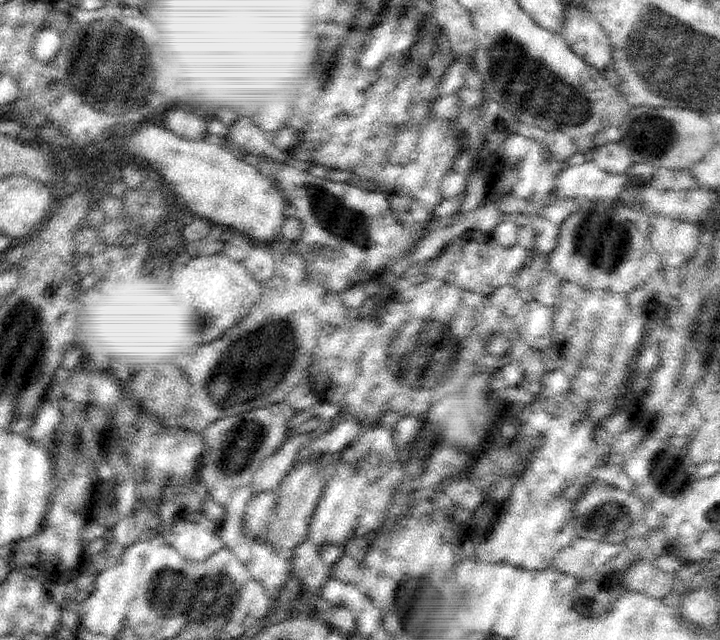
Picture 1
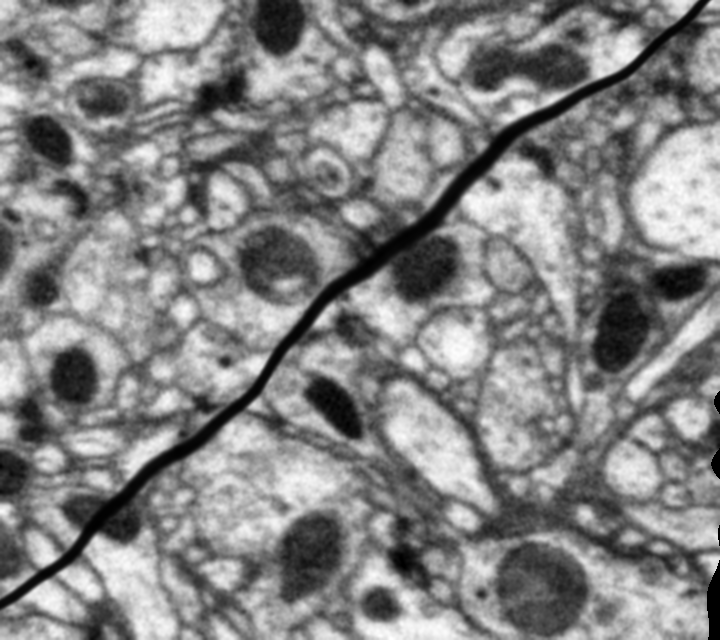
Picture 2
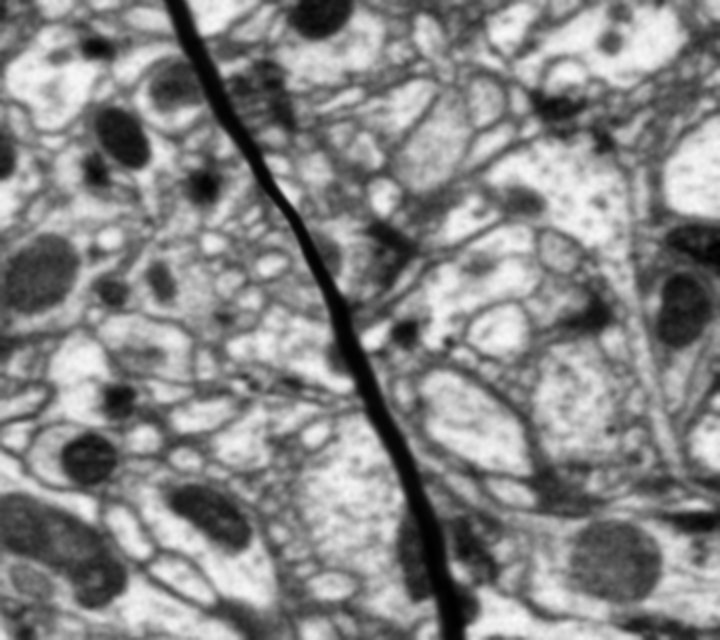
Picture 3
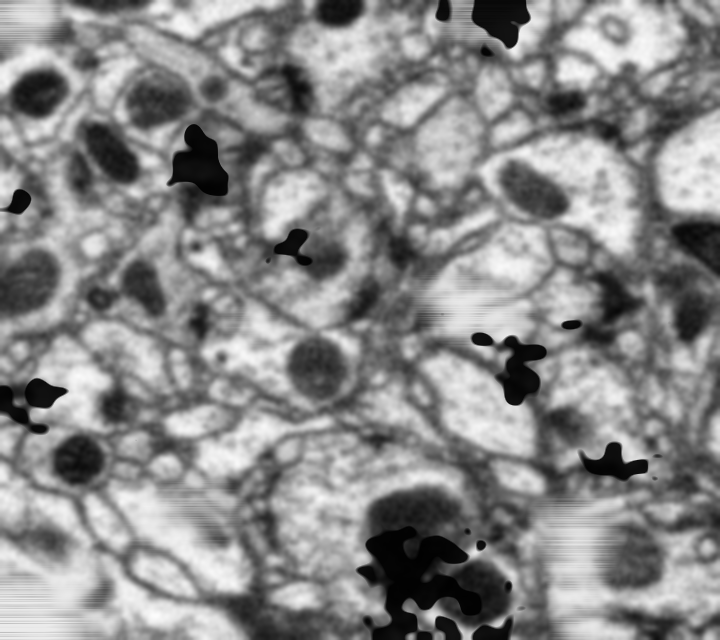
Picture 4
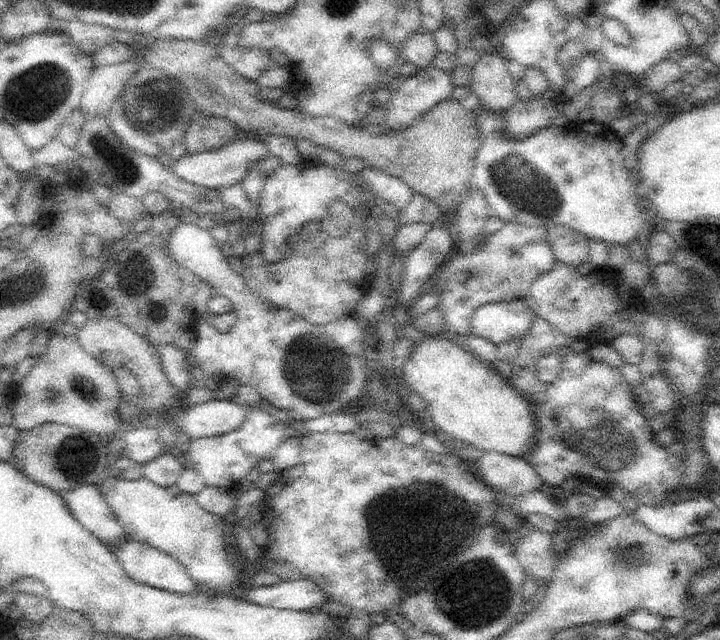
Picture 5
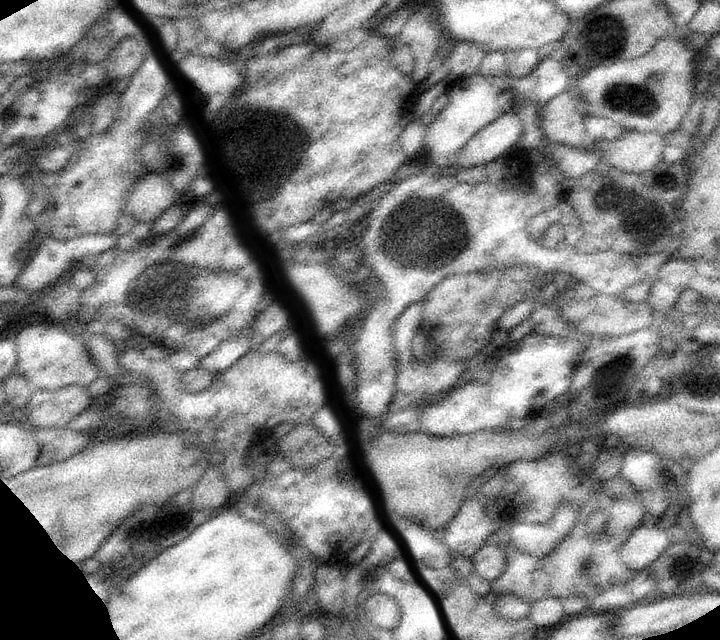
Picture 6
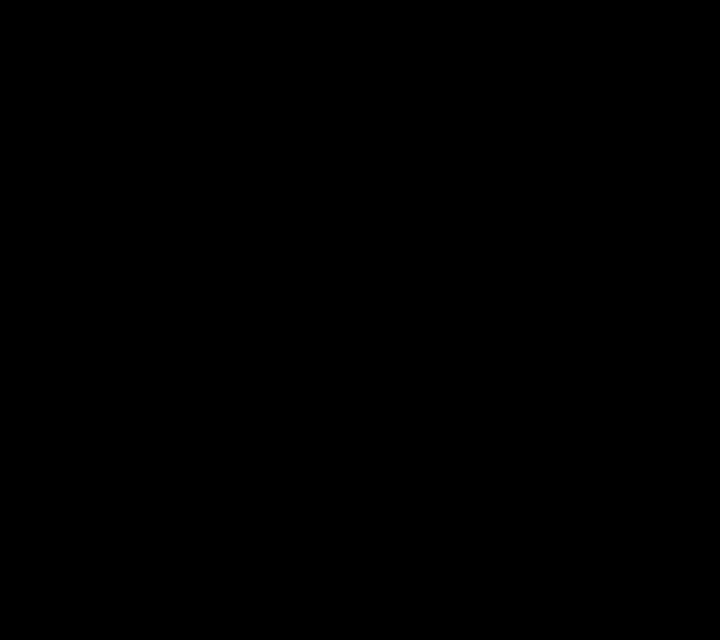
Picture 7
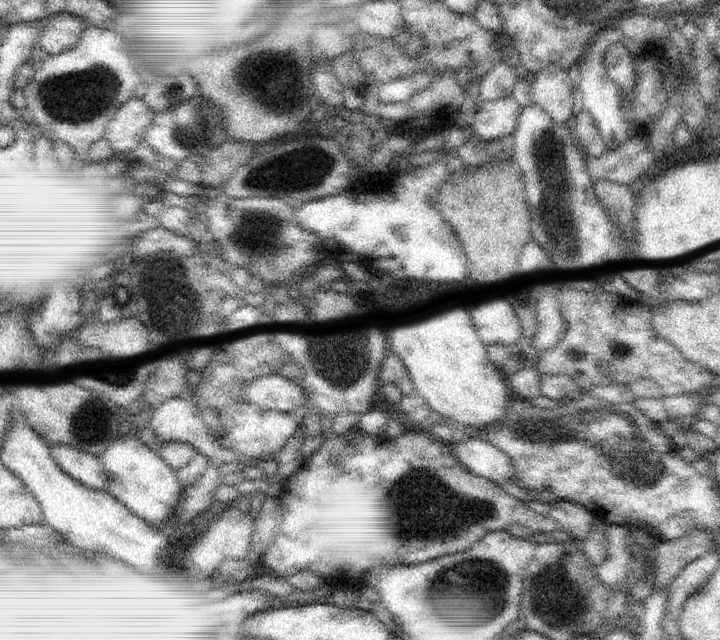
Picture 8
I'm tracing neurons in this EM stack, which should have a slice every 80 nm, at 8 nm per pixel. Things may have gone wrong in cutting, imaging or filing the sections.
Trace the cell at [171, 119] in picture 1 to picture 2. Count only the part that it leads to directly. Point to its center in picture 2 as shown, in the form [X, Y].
[463, 518]

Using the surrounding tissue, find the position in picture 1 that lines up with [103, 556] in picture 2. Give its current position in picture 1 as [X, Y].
[524, 32]

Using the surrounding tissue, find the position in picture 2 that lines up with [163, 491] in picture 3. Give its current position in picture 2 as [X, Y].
[70, 504]

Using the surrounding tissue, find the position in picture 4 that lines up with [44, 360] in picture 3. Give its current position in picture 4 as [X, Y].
[34, 364]

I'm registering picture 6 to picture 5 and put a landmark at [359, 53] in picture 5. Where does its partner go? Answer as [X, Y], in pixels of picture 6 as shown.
[545, 529]

